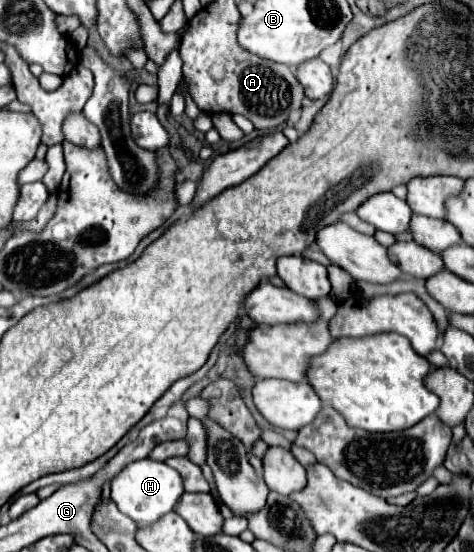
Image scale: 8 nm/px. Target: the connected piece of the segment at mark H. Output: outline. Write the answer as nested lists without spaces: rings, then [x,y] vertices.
[[[149,457],[129,463],[129,467],[123,467],[123,471],[119,471],[119,475],[111,481],[111,499],[115,501],[119,511],[131,517],[139,527],[149,525],[157,521],[161,515],[169,513],[181,495],[183,495],[181,475],[167,463],[153,461]]]

